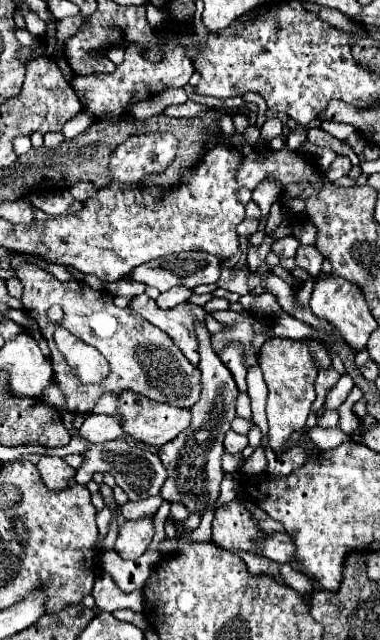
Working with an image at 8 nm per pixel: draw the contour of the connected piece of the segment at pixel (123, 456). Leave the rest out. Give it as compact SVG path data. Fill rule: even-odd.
M106 441L106 443L94 443L90 447L90 451L84 453L86 461L84 465L76 471L76 483L80 485L86 485L90 479L92 479L92 473L100 471L110 471L118 485L128 491L128 499L130 501L142 501L146 497L152 497L152 495L158 495L164 481L168 479L168 471L166 467L162 465L160 457L156 453L150 453L150 451L144 451L142 447L138 445L132 445L132 443L126 443L126 441Z

